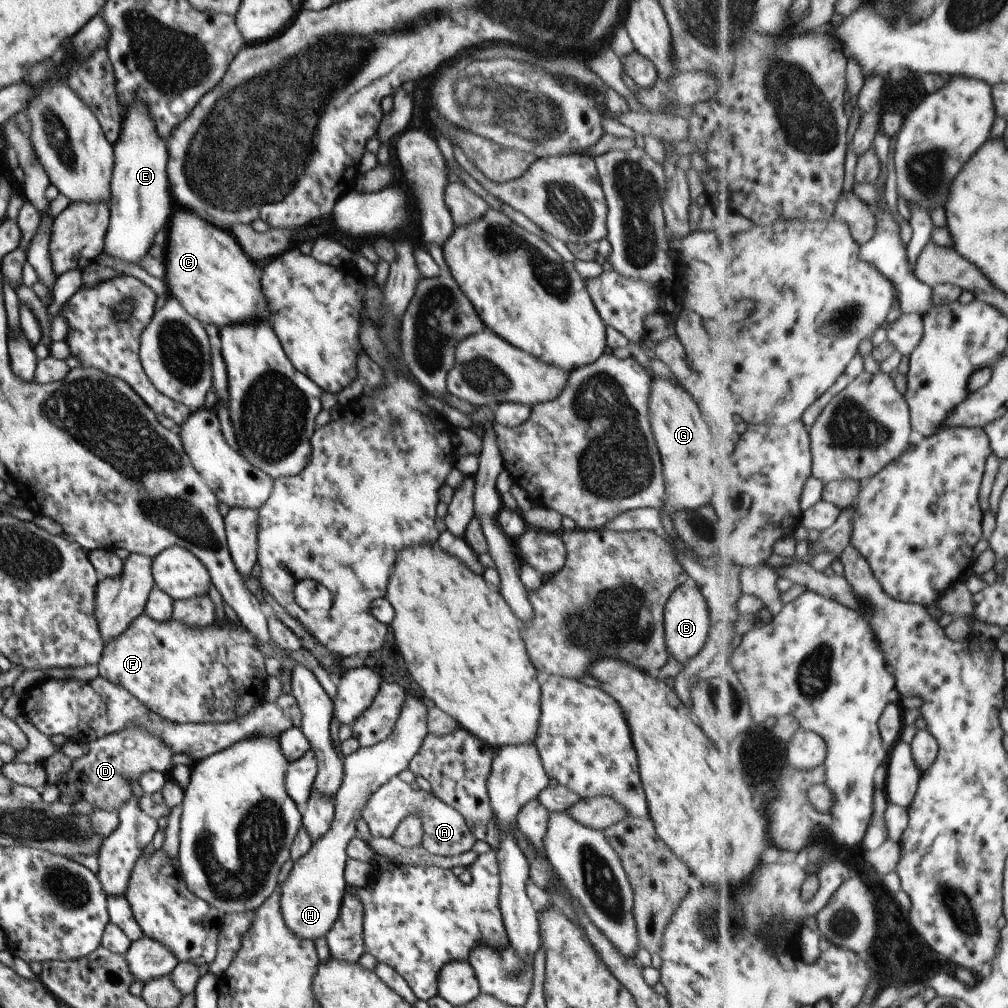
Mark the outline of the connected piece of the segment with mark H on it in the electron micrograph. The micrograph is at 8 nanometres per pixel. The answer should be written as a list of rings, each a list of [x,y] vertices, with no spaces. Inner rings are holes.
[[[404,690],[404,694],[406,700],[392,734],[370,748],[359,748],[343,760],[343,779],[334,800],[333,825],[310,846],[302,858],[296,860],[288,878],[278,885],[280,912],[284,922],[302,940],[312,940],[315,943],[332,928],[346,891],[346,847],[352,838],[356,838],[356,822],[362,818],[362,810],[376,790],[409,768],[410,760],[416,756],[428,734],[428,708],[417,694],[412,694],[409,690]]]

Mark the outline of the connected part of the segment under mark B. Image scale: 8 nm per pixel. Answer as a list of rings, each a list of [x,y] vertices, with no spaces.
[[[691,581],[682,584],[670,595],[664,609],[663,620],[670,659],[684,665],[702,650],[713,625],[702,590],[698,588],[698,584]]]

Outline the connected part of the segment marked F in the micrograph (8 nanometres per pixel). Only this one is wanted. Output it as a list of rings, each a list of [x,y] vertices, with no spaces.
[[[142,613],[120,636],[105,644],[98,664],[99,676],[112,684],[120,684],[149,709],[176,724],[220,724],[240,720],[265,702],[269,675],[265,666],[266,656],[259,650],[261,643],[240,620],[238,622],[233,624],[226,617],[221,623],[215,618],[214,624],[208,628],[192,628],[184,626],[176,618],[156,622]]]

